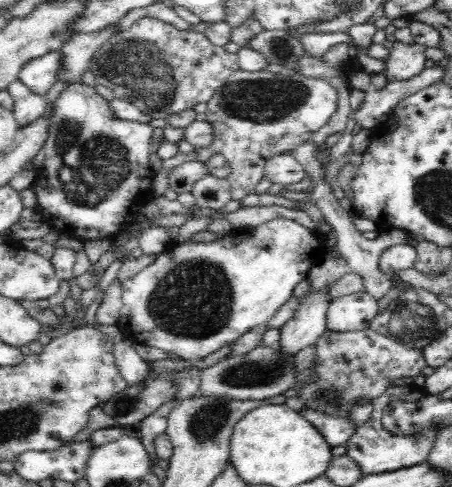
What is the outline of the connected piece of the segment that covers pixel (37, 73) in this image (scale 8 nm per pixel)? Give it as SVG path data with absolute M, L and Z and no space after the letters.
M48 52L43 56L28 61L19 71L19 79L30 91L45 96L57 81L57 73L61 68L59 52Z

